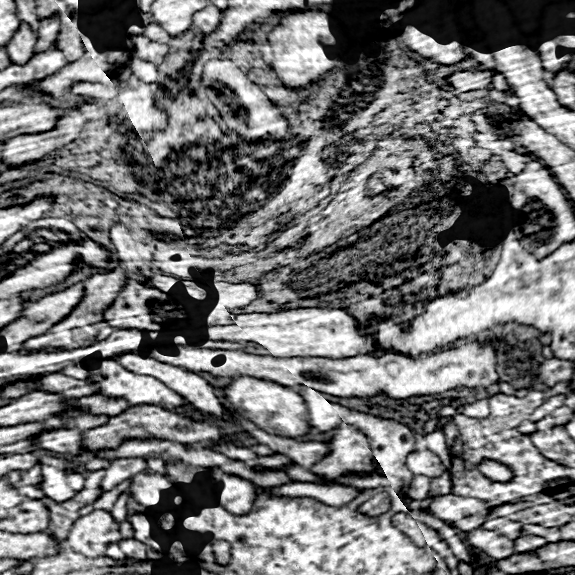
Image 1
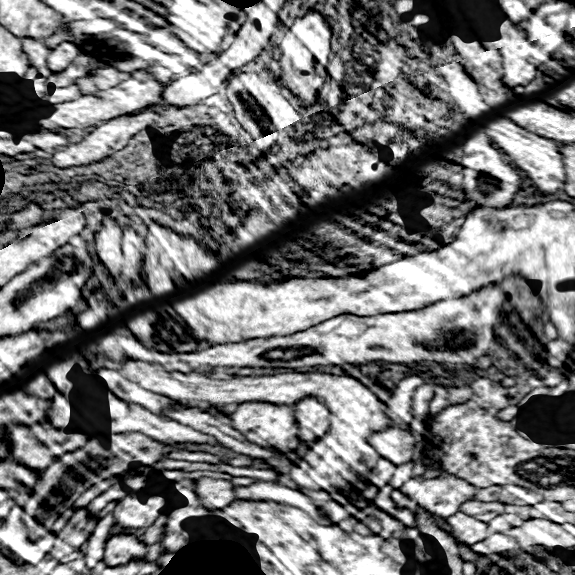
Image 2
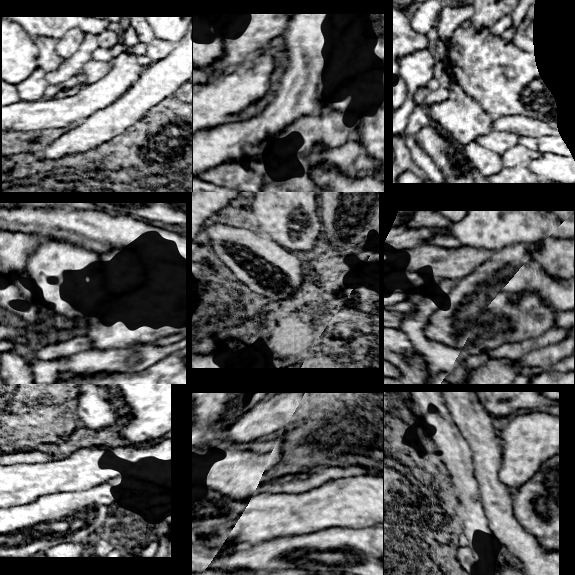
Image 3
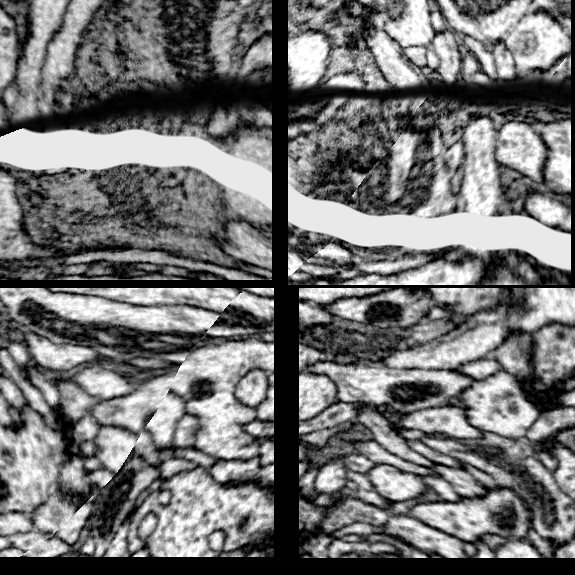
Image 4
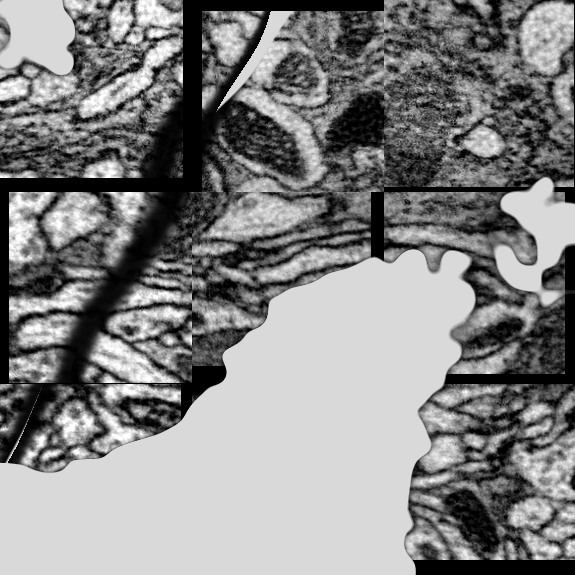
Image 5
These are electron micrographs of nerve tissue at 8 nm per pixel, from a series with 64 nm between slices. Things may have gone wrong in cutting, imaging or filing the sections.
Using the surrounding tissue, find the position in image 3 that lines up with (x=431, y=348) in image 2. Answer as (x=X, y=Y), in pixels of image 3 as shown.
(x=53, y=532)

